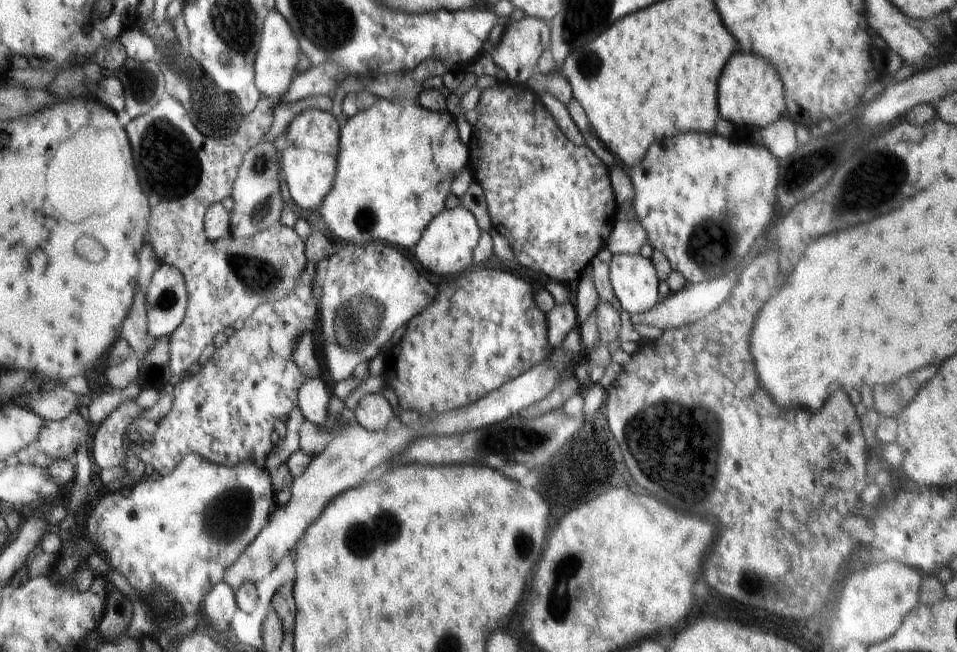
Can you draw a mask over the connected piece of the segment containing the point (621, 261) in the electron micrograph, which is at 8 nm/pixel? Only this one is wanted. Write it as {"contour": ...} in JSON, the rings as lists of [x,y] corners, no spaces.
{"contour":[[[614,254],[610,260],[609,279],[617,307],[630,315],[648,312],[660,300],[656,269],[651,259],[636,254]]]}

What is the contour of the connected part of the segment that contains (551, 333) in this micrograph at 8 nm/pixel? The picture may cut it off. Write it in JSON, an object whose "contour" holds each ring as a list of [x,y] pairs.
{"contour":[[[573,302],[554,307],[546,316],[548,344],[552,348],[560,348],[570,330],[579,325]]]}

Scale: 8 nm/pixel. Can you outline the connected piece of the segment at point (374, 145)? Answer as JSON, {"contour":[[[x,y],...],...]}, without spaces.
{"contour":[[[380,97],[370,108],[349,118],[340,129],[336,176],[332,190],[320,204],[320,216],[332,234],[350,245],[382,241],[400,248],[414,248],[426,226],[445,209],[452,180],[467,162],[468,150],[458,136],[452,113],[434,112],[414,101],[400,103]]]}

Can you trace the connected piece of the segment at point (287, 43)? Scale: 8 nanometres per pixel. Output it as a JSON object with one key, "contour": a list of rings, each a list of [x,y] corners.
{"contour":[[[276,9],[272,10],[264,18],[262,26],[264,26],[262,28],[262,38],[260,39],[258,54],[256,54],[256,60],[254,61],[254,80],[261,96],[266,96],[266,98],[277,103],[282,101],[284,94],[290,88],[290,82],[299,74],[296,68],[302,50],[300,50],[300,44],[298,44],[298,40],[296,40],[290,25]]]}

